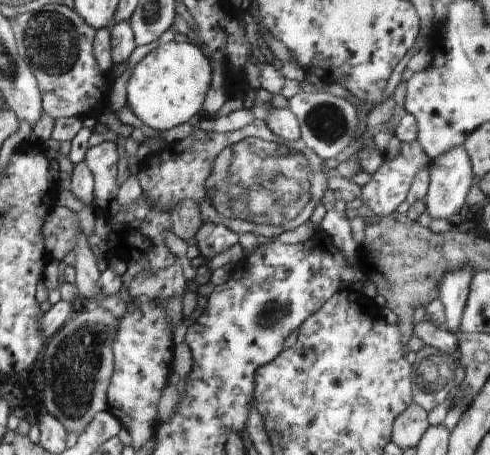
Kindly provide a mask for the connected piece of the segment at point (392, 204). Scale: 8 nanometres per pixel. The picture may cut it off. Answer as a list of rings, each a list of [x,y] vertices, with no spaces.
[[[420,141],[402,143],[401,153],[395,159],[383,159],[381,166],[371,175],[371,181],[362,187],[360,199],[363,205],[367,205],[379,217],[391,215],[407,199],[417,173],[430,166],[430,163],[431,159]]]

